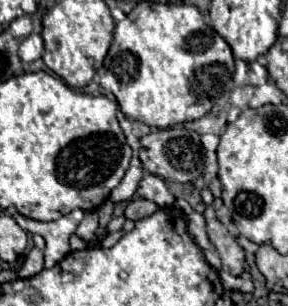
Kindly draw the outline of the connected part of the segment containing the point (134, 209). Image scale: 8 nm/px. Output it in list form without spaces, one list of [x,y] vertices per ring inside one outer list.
[[[137,198],[137,200],[131,200],[129,204],[127,204],[127,208],[125,208],[125,216],[129,218],[129,220],[143,220],[143,218],[147,218],[147,216],[151,216],[153,212],[157,212],[159,210],[159,206],[155,204],[155,202],[151,202],[151,200],[145,200],[145,198]]]

